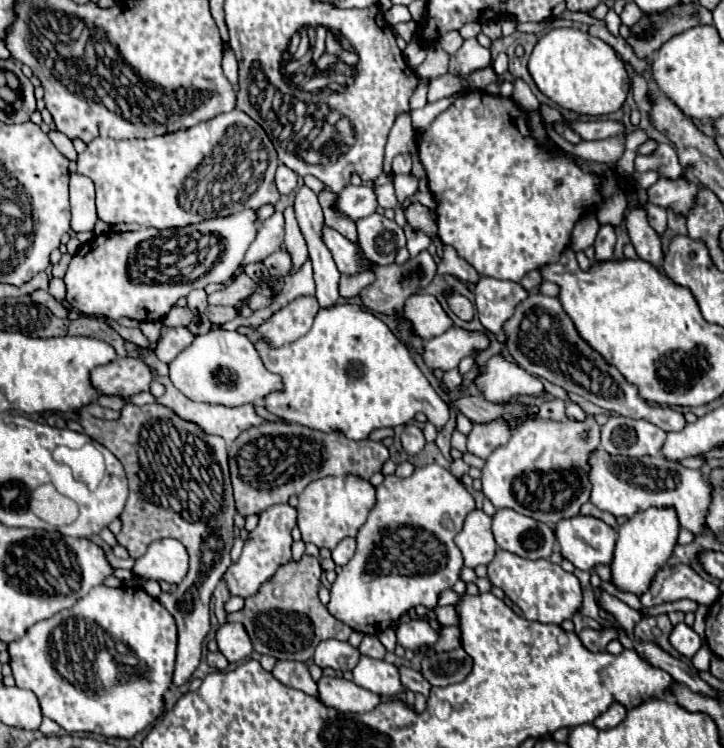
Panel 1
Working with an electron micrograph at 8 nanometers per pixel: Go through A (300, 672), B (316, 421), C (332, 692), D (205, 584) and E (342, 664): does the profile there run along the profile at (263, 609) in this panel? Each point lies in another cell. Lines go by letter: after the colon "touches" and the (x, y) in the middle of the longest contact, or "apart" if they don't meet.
A: touches (292, 660)
B: apart
C: apart
D: apart
E: touches (326, 640)

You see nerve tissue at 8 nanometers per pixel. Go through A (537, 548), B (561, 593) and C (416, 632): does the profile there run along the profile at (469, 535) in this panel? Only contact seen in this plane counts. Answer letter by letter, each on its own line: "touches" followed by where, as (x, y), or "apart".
A: touches (493, 533)
B: touches (493, 557)
C: apart

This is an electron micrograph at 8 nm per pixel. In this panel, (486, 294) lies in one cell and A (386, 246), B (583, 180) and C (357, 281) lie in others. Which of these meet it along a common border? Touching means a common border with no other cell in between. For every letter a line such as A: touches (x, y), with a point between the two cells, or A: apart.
A: apart
B: touches (499, 279)
C: apart

